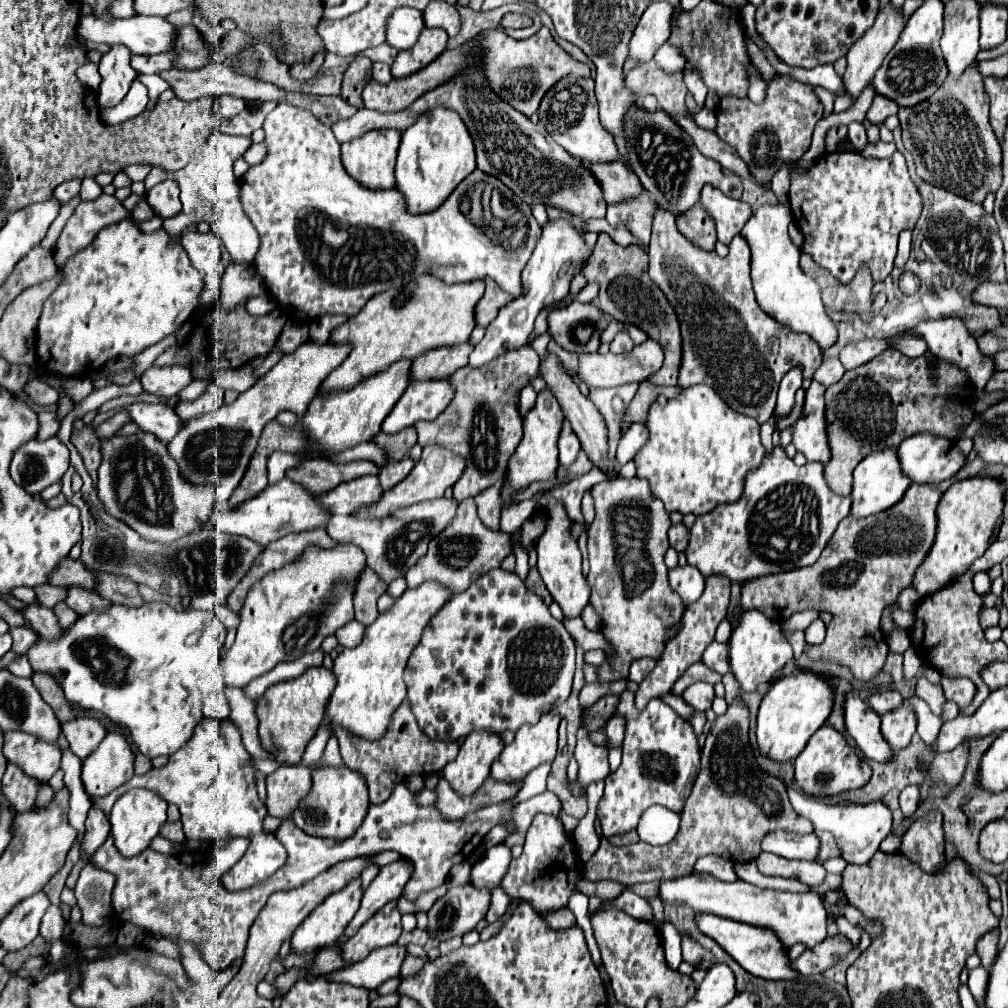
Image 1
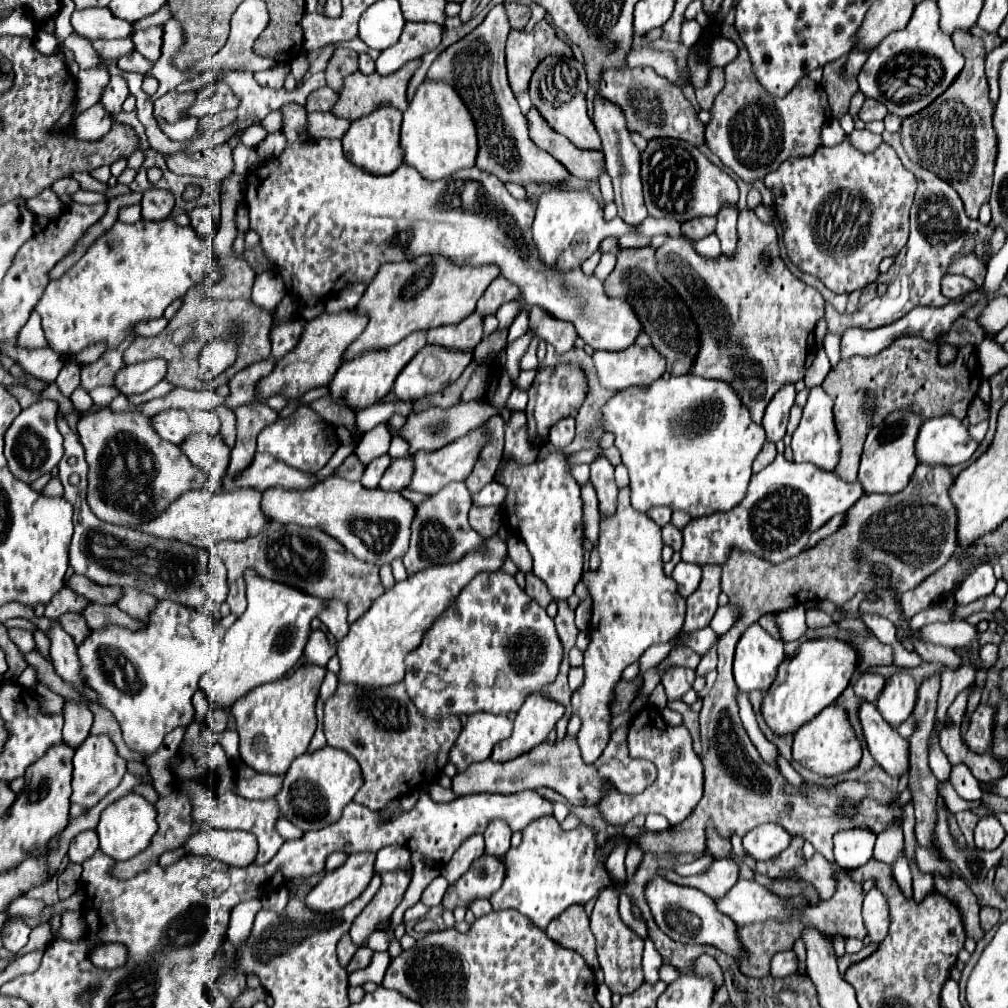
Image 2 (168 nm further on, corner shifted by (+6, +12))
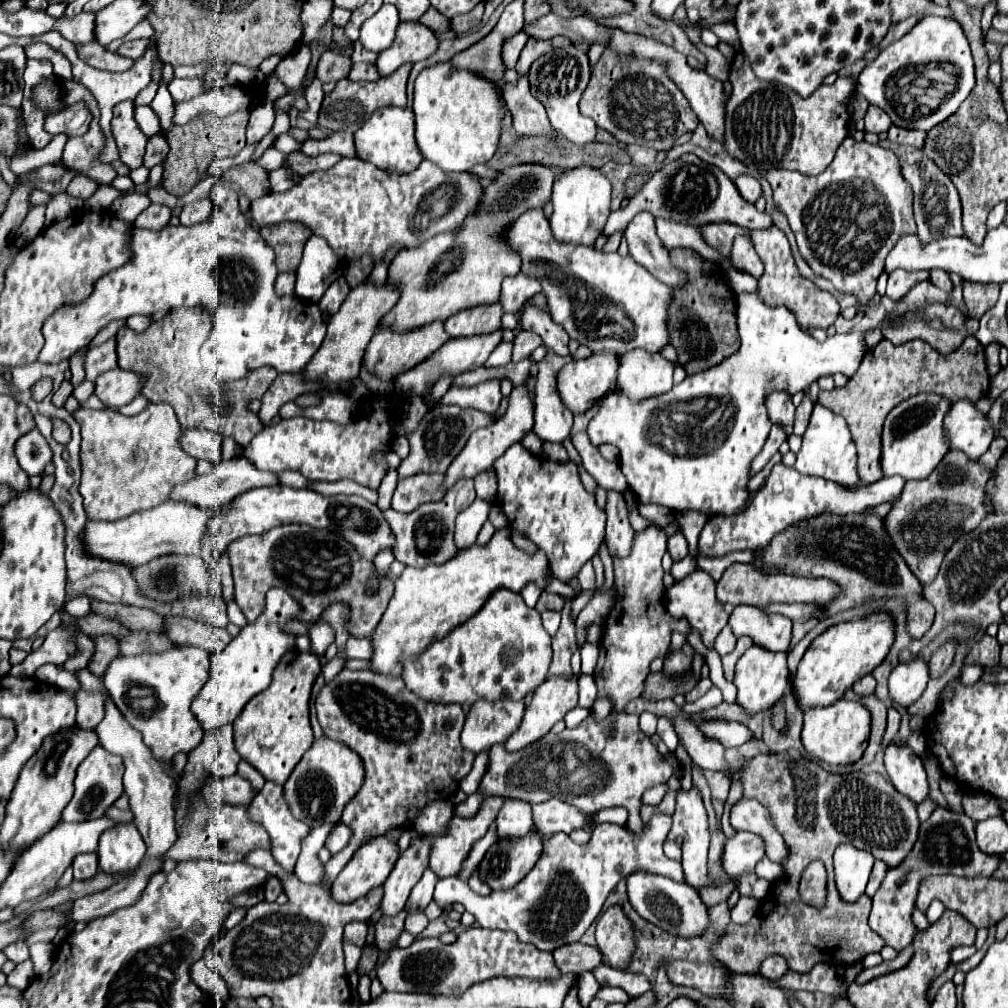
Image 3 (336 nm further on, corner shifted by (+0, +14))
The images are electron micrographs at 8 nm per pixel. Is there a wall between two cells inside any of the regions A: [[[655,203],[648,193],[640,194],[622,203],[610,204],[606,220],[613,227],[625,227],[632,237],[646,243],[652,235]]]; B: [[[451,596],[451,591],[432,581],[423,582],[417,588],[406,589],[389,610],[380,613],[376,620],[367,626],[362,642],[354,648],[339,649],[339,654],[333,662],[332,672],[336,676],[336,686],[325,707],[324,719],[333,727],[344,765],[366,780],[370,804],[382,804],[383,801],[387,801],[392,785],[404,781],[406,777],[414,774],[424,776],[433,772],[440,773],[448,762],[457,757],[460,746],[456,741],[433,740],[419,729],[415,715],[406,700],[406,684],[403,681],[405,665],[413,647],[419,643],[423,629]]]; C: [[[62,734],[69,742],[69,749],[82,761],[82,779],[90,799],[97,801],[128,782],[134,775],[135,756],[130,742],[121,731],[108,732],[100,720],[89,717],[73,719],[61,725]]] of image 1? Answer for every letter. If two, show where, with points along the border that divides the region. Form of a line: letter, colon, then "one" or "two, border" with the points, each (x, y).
A: one
B: two, border (405, 698), (379, 739), (365, 739), (352, 734), (342, 726), (333, 728)
C: two, border (107, 733), (95, 748), (83, 761)

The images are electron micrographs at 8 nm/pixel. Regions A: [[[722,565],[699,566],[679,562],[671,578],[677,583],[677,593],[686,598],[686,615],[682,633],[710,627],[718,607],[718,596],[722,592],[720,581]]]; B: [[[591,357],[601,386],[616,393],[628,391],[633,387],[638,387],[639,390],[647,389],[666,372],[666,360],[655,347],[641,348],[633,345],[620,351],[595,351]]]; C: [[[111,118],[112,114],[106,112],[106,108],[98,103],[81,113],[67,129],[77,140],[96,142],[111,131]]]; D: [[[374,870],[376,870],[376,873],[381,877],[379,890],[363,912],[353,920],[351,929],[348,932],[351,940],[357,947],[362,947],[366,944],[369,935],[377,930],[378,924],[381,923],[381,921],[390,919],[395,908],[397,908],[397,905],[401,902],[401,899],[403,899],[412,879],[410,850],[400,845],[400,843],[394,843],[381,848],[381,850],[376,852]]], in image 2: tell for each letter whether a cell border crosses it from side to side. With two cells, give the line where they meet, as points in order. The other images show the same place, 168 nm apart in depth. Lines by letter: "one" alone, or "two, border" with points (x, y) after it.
A: two, border (702, 566), (700, 582), (687, 598)
B: one
C: one
D: two, border (410, 872), (406, 869), (398, 868), (383, 871), (380, 875)

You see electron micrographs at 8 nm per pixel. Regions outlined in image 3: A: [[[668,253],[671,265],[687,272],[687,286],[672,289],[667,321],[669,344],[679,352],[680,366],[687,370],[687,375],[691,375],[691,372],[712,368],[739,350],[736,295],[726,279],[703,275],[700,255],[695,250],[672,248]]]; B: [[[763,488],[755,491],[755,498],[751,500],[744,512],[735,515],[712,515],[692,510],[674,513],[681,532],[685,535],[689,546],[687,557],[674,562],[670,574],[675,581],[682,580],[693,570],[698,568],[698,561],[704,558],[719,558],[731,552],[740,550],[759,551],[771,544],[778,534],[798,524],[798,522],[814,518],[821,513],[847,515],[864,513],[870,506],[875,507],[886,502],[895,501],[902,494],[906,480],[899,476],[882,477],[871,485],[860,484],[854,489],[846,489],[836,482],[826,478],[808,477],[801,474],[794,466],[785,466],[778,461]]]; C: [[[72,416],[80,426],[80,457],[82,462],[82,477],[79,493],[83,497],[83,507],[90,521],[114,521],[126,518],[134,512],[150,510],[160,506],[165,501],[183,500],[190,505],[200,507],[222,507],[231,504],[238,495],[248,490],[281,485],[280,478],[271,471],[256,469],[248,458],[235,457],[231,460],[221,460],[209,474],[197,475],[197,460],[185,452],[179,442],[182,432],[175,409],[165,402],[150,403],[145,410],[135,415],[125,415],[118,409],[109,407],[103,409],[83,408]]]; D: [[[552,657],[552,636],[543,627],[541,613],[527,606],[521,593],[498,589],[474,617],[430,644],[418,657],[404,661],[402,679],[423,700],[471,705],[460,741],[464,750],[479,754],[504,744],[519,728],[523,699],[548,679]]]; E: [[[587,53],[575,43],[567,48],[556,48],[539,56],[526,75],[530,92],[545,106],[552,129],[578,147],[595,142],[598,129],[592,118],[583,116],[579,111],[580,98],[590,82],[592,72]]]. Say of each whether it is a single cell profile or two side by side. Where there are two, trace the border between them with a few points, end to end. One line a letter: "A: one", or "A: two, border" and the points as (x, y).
A: one
B: two, border (708, 517), (699, 532), (694, 551), (689, 553)
C: two, border (197, 476), (178, 484), (171, 491), (171, 498)
D: two, border (522, 699), (499, 698), (496, 701), (488, 701), (485, 698), (480, 698), (471, 705)
E: one

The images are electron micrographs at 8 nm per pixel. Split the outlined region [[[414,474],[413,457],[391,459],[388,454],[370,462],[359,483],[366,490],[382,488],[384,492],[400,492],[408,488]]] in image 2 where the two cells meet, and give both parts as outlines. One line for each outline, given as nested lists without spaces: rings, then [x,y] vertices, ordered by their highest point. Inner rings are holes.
[[[384,454],[384,456],[380,456],[379,459],[375,459],[373,462],[370,462],[363,474],[361,479],[359,479],[359,483],[366,490],[375,490],[379,487],[381,478],[383,474],[385,474],[389,465],[391,465],[392,459],[388,454]]]
[[[413,457],[392,459],[391,465],[383,474],[379,487],[384,492],[400,492],[408,488],[414,474]]]

